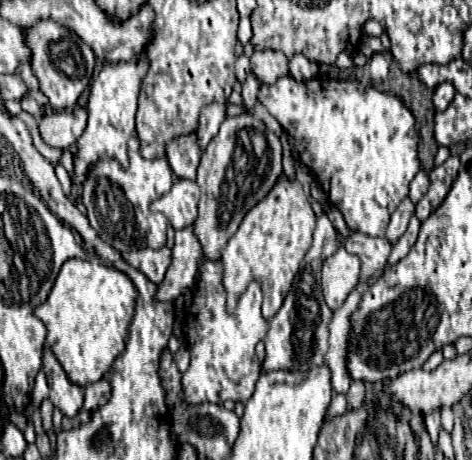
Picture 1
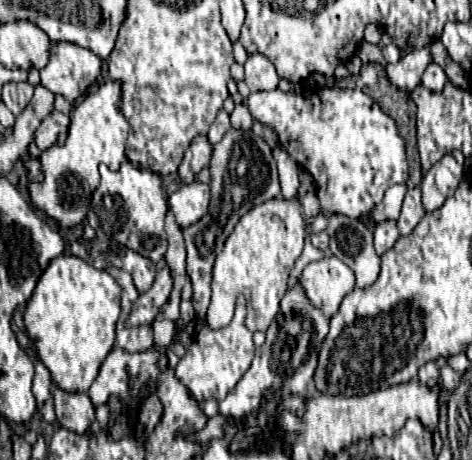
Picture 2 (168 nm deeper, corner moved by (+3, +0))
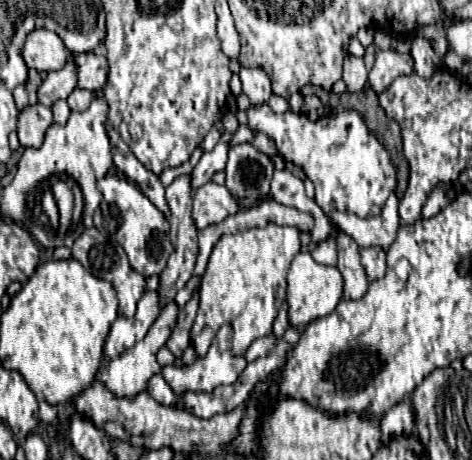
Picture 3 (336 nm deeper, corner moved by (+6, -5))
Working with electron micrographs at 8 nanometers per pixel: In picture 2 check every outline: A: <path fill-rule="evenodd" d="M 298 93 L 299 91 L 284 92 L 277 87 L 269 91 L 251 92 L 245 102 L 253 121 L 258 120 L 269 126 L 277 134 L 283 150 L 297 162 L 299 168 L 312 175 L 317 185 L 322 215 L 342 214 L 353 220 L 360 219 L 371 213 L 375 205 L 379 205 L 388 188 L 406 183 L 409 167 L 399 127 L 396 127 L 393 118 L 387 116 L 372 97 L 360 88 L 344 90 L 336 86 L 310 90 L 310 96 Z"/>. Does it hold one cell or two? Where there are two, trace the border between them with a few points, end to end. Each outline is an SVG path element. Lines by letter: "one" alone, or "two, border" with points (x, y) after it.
A: one

